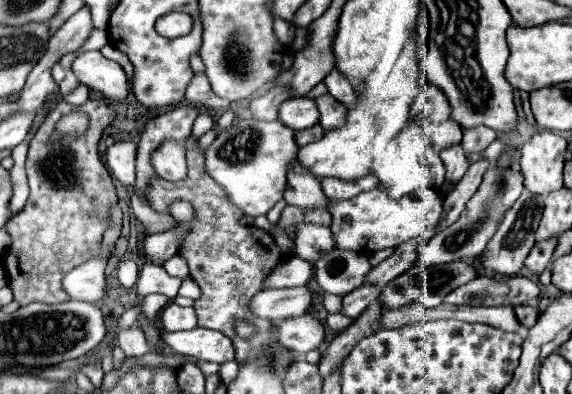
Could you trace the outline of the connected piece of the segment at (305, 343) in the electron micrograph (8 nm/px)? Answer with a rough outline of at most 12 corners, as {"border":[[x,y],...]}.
{"border":[[310,314],[284,320],[278,342],[306,354],[324,340],[324,328]]}

